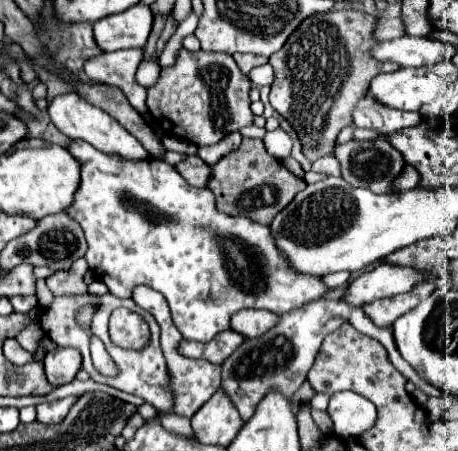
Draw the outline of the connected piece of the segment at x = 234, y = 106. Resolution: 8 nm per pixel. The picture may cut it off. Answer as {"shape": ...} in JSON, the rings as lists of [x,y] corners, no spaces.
{"shape":[[[180,48],[176,62],[160,70],[154,86],[148,88],[146,106],[154,124],[164,134],[174,134],[196,146],[220,142],[226,134],[254,124],[250,110],[250,80],[238,78],[240,68],[234,58],[218,52],[188,52]]]}

